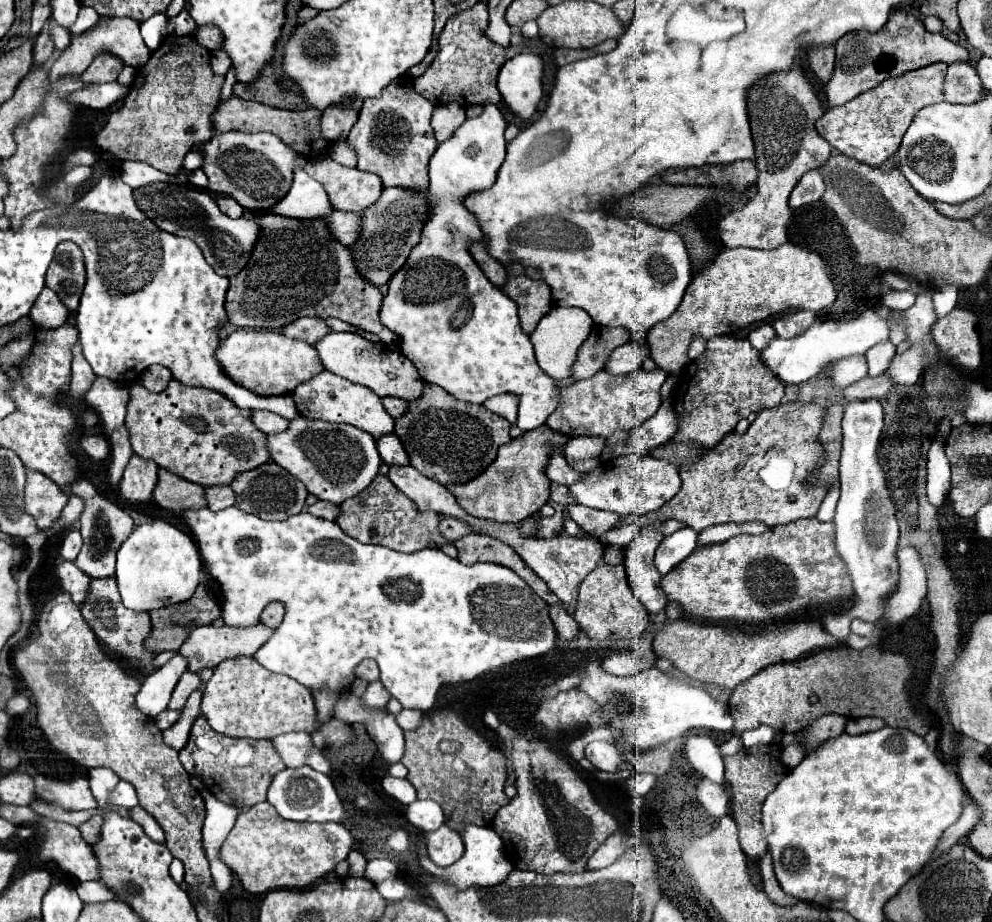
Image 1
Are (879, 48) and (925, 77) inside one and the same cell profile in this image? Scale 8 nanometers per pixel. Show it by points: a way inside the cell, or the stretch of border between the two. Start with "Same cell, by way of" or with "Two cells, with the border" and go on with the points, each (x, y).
Two cells, with the border (827, 107), (833, 108), (845, 105), (851, 99), (874, 89), (883, 81), (900, 77), (903, 73), (908, 73), (933, 63), (943, 62), (948, 64)

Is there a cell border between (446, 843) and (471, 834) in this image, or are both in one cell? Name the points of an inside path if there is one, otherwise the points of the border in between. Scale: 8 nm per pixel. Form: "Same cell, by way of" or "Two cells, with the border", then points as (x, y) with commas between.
Two cells, with the border (423, 837), (426, 838), (428, 856), (431, 858), (434, 866), (449, 868), (461, 859), (465, 852), (464, 842), (462, 837), (458, 835), (457, 829)

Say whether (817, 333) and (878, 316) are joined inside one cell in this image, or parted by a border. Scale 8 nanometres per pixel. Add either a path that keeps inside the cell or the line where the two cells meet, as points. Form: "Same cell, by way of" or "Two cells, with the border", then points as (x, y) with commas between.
Same cell, by way of (856, 329)

